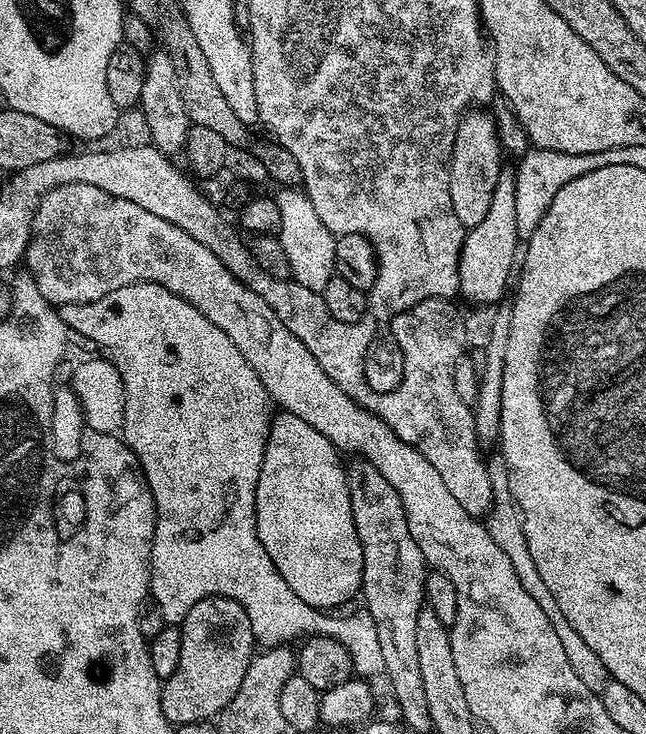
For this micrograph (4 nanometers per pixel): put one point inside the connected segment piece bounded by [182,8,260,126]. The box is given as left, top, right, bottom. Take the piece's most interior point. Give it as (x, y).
(230, 58)

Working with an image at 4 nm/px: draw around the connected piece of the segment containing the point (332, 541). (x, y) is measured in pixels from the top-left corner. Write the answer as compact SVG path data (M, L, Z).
M286 411L273 415L272 424L266 429L262 470L258 474L258 486L256 487L256 529L262 546L266 546L266 554L270 554L270 562L274 562L274 566L278 566L278 574L282 574L282 578L286 578L286 582L290 585L290 590L294 590L294 594L298 594L298 598L302 598L302 602L306 602L314 610L339 609L336 608L339 604L346 603L352 595L356 596L361 591L363 582L363 548L362 543L359 542L358 531L355 529L354 514L351 513L350 486L347 485L345 472L346 464L343 459L341 461L340 459L342 456L337 448L322 434L318 434L318 430L314 430L314 426L302 422L302 418Z

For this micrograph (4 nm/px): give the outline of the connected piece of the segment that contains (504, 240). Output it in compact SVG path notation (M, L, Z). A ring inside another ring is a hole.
M508 166L501 167L484 219L465 233L459 256L459 293L461 297L478 304L492 306L503 299L502 294L510 278L514 260L516 258L517 261L518 258L520 239L515 221L515 181L515 171Z

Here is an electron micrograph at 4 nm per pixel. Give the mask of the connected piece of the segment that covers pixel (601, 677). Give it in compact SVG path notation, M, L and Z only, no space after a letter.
M493 454L492 457L489 455L486 463L492 487L492 508L486 517L490 538L494 538L494 542L498 542L498 546L502 546L502 550L506 550L506 558L510 558L510 562L514 566L514 574L518 574L518 582L522 582L522 586L526 586L530 598L534 598L534 602L538 602L538 606L542 606L542 610L546 610L546 618L550 618L550 623L554 625L554 631L558 633L558 639L562 641L562 647L566 649L566 658L570 661L570 667L574 670L574 674L578 674L580 681L591 692L598 694L608 685L610 679L606 666L602 666L602 658L598 658L598 654L594 654L594 650L590 650L590 646L586 646L586 642L582 642L578 630L574 630L574 626L570 626L570 622L566 622L566 618L562 618L562 610L558 610L558 606L554 602L554 594L550 594L550 590L546 590L546 582L542 582L542 577L538 574L538 566L534 566L534 558L530 558L530 546L526 546L526 534L522 530L522 518L520 511L516 509L516 499L510 490L510 478L504 457L499 454Z

